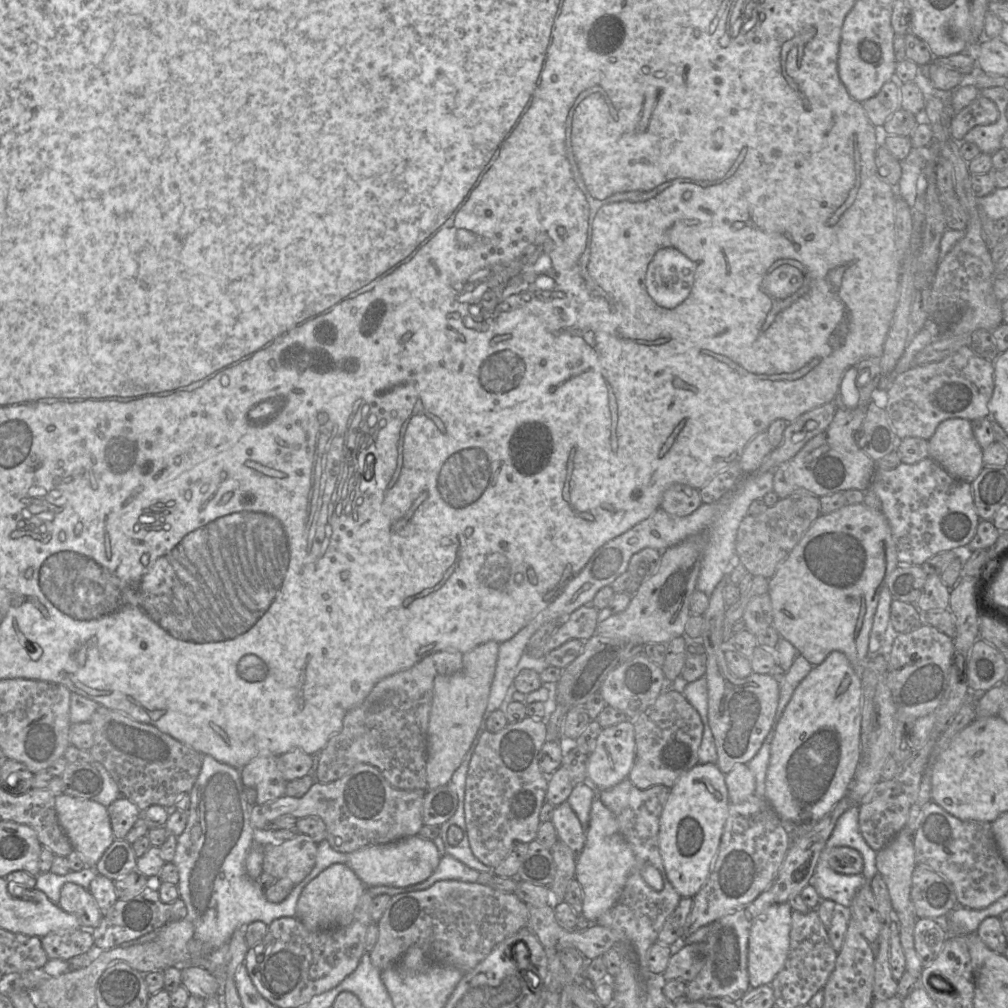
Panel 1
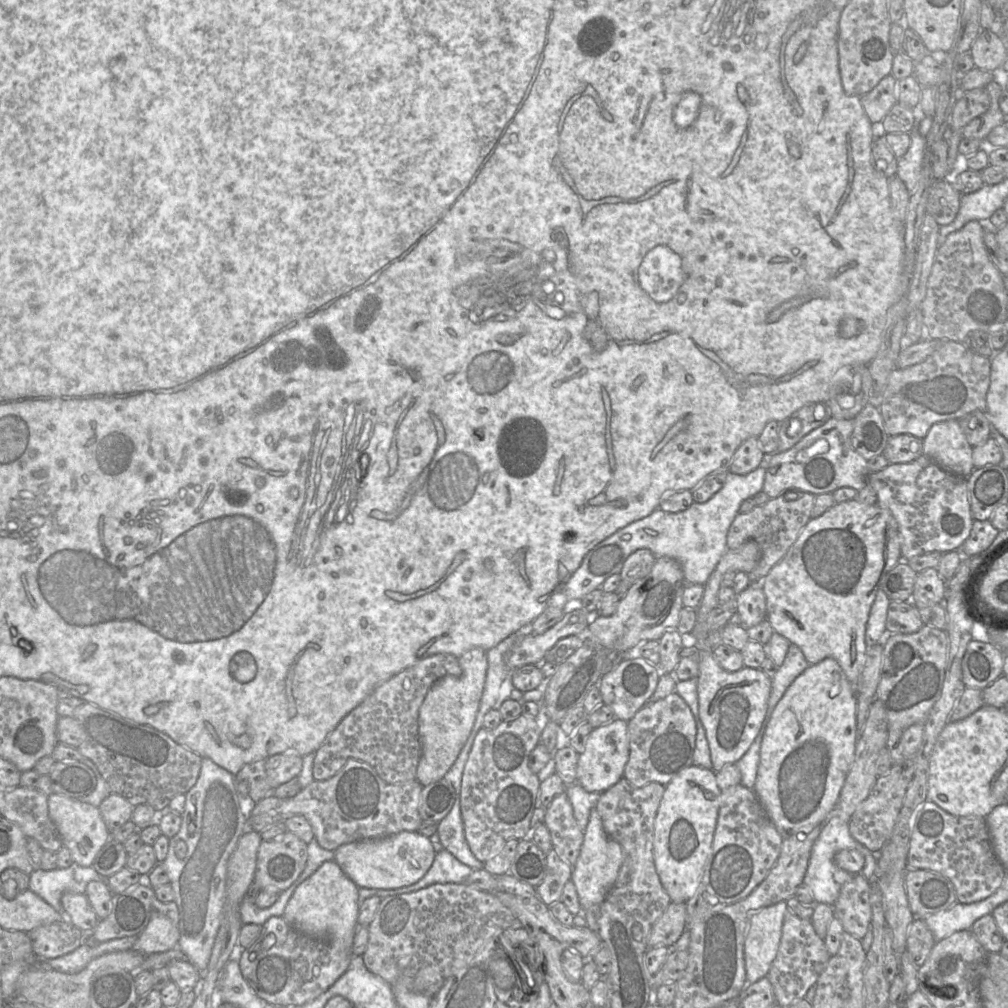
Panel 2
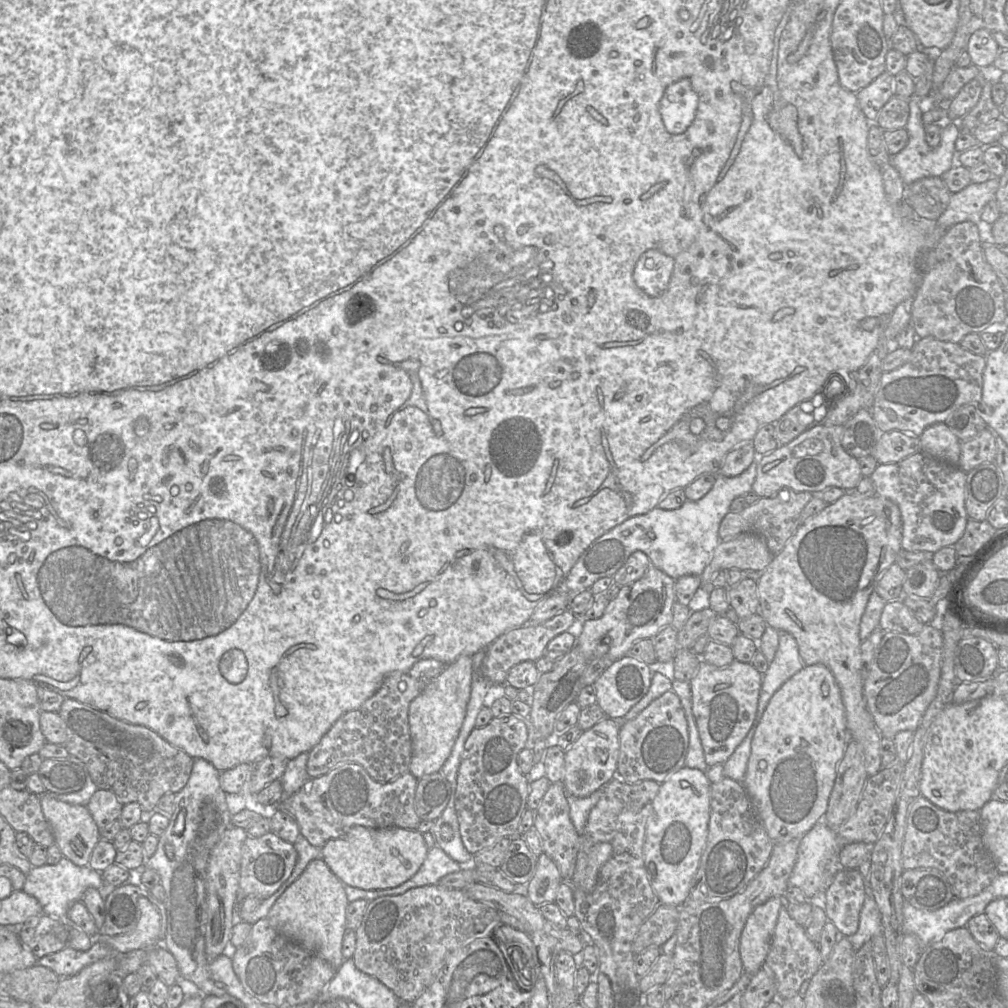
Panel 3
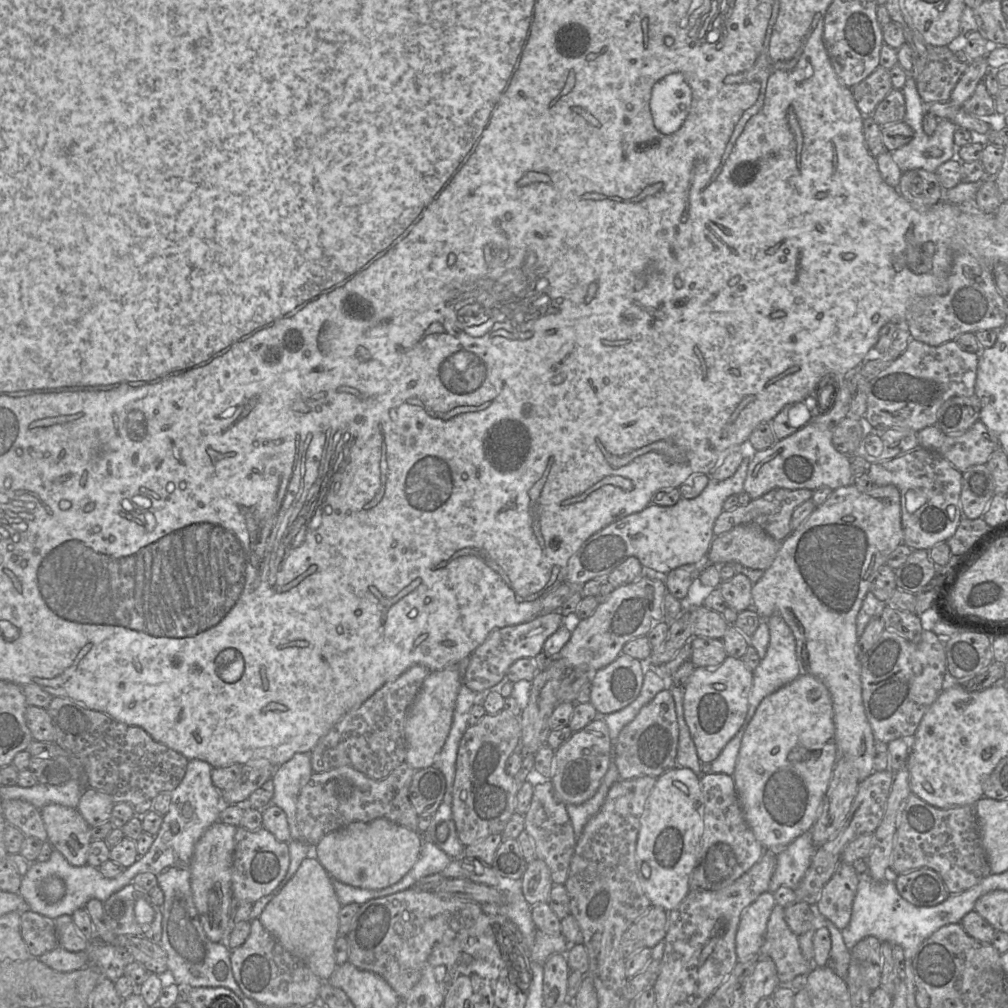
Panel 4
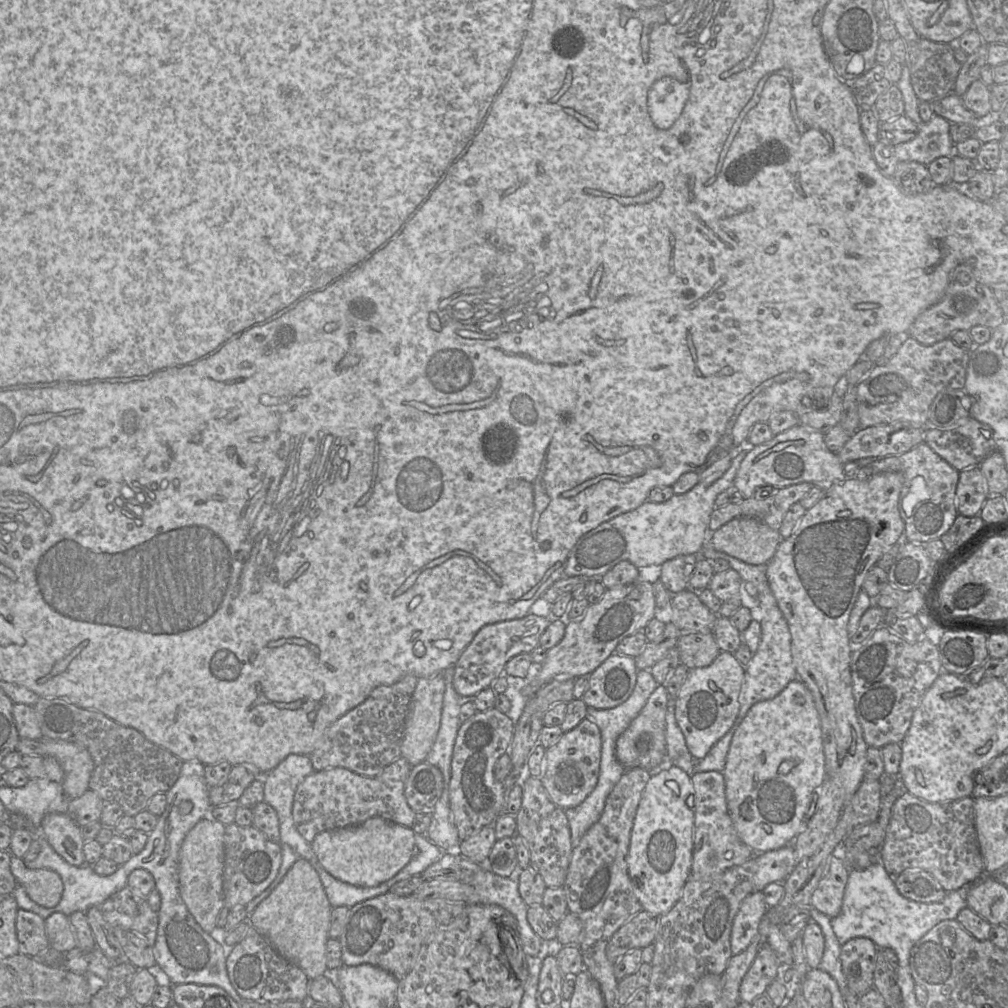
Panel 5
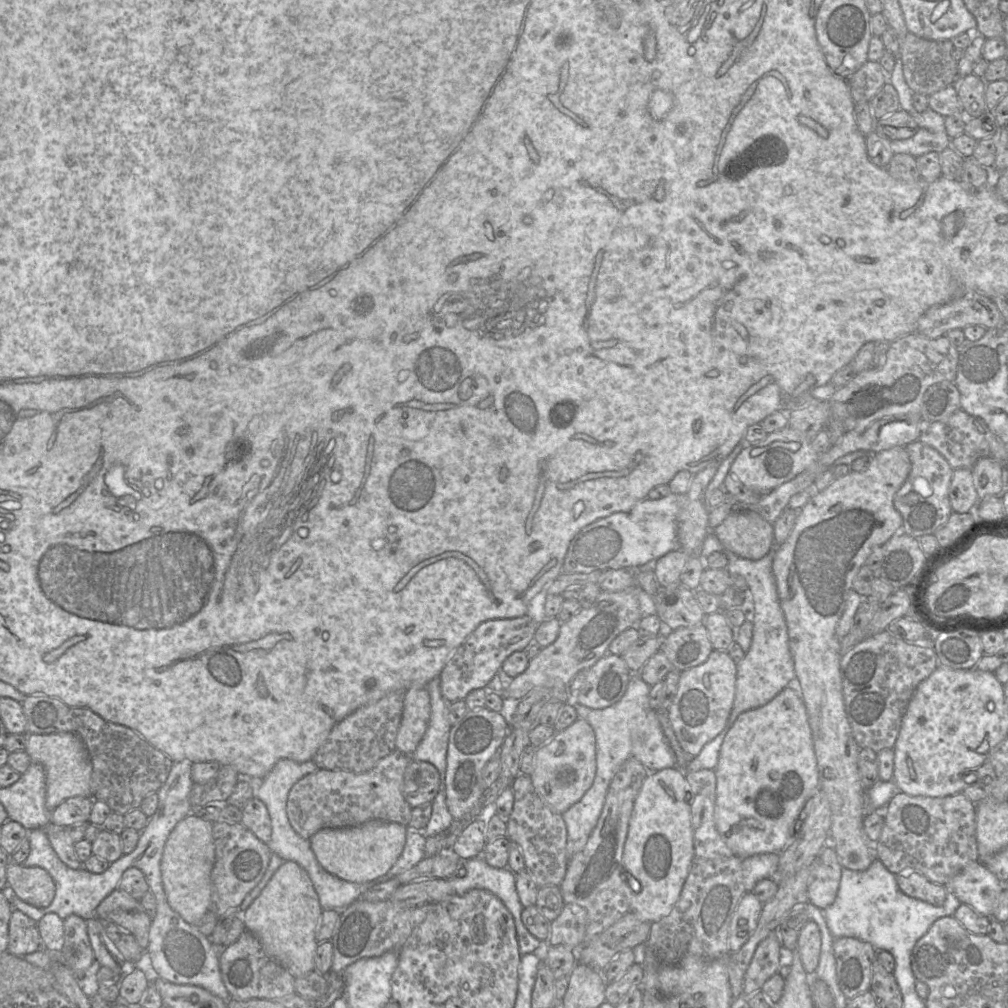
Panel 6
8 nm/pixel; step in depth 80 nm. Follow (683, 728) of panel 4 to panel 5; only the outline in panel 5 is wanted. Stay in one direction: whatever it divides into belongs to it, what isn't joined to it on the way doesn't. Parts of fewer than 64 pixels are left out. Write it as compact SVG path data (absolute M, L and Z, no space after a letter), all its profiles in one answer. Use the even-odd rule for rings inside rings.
M676 698L669 700L669 707L666 712L666 728L665 728L665 739L666 739L666 751L668 761L690 776L695 773L695 762L696 760L690 754L684 735L679 728L675 718L675 707Z

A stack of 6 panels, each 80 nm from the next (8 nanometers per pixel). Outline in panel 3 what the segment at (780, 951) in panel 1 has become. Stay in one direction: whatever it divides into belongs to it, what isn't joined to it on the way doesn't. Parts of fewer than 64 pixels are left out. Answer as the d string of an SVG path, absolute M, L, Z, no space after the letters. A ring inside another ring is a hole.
M773 897L757 906L746 920L739 943L744 972L753 976L765 964L779 911L786 906L782 897Z

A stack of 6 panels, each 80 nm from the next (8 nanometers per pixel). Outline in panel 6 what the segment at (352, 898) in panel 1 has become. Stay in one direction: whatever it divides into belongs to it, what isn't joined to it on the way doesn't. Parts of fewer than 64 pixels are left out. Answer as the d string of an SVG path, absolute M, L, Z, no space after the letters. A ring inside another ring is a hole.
M284 861L260 895L242 913L246 930L260 941L265 953L295 978L315 970L316 932L323 909L309 875L294 861Z

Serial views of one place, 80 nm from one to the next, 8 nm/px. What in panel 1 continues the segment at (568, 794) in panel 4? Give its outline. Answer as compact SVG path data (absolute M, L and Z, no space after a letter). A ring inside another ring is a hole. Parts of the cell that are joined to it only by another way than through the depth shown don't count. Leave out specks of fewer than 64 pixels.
M633 721L602 728L594 750L588 755L587 780L597 791L612 788L628 778L636 757L636 742Z

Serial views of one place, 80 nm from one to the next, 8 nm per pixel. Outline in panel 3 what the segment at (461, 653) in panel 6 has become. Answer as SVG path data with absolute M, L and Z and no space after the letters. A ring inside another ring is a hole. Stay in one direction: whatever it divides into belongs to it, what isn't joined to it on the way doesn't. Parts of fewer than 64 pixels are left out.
M569 609L559 613L553 618L539 624L525 624L521 627L510 629L497 637L485 651L480 674L493 685L504 684L510 669L523 662L535 662L545 654L548 643L557 635L568 631L577 616Z

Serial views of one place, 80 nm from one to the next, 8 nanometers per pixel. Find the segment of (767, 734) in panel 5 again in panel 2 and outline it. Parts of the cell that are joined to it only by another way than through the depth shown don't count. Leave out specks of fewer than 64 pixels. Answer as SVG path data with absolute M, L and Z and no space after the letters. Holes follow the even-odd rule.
M833 658L810 665L791 683L775 706L764 729L753 791L783 840L798 831L821 825L830 817L854 762L856 729L856 694Z

